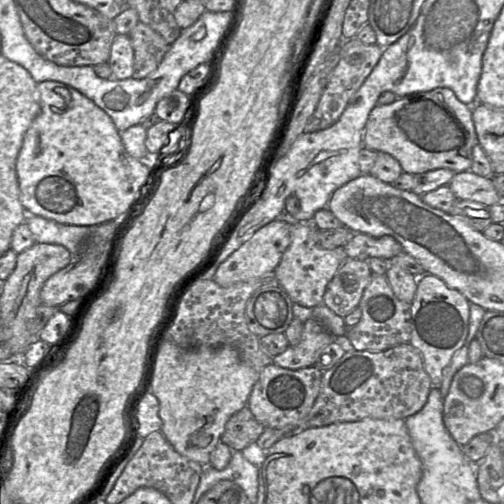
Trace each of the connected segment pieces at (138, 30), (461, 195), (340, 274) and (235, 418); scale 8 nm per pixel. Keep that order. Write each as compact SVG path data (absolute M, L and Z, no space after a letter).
M140 21L129 37L134 51L132 78L143 79L158 68L170 45L159 33Z
M470 170L455 173L448 186L458 200L479 202L487 206L502 202L492 177L482 177Z
M346 259L328 283L323 303L336 315L345 317L359 306L372 275L367 261Z
M248 406L234 413L225 425L221 441L233 451L242 451L256 443L265 427L255 418Z

